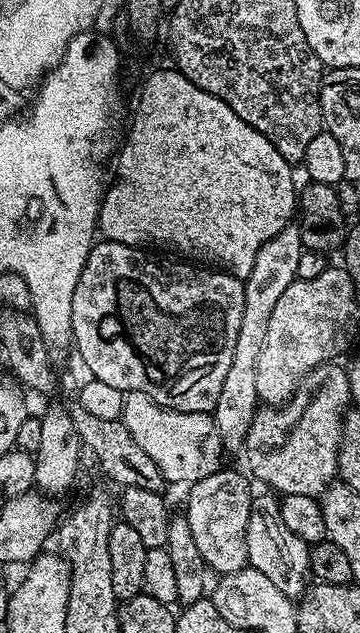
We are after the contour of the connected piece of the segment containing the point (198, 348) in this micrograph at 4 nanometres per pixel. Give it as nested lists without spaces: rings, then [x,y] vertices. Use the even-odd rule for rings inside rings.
[[[105,240],[95,241],[93,248],[90,250],[88,260],[84,264],[84,268],[80,272],[80,280],[76,280],[76,292],[72,292],[72,332],[74,333],[73,345],[76,347],[76,354],[82,357],[84,365],[90,369],[88,372],[90,378],[100,380],[104,384],[112,384],[112,388],[129,392],[144,392],[154,402],[158,402],[161,406],[167,406],[170,410],[179,410],[180,412],[192,412],[193,414],[210,414],[216,408],[216,400],[220,400],[220,388],[224,388],[224,376],[228,376],[228,368],[232,364],[232,356],[236,352],[236,335],[240,333],[240,319],[244,317],[244,282],[243,279],[227,274],[217,268],[203,268],[198,264],[191,264],[186,260],[174,260],[178,262],[161,262],[158,258],[153,258],[153,253],[147,252],[145,249],[136,246],[125,246],[119,242],[107,242]]]

